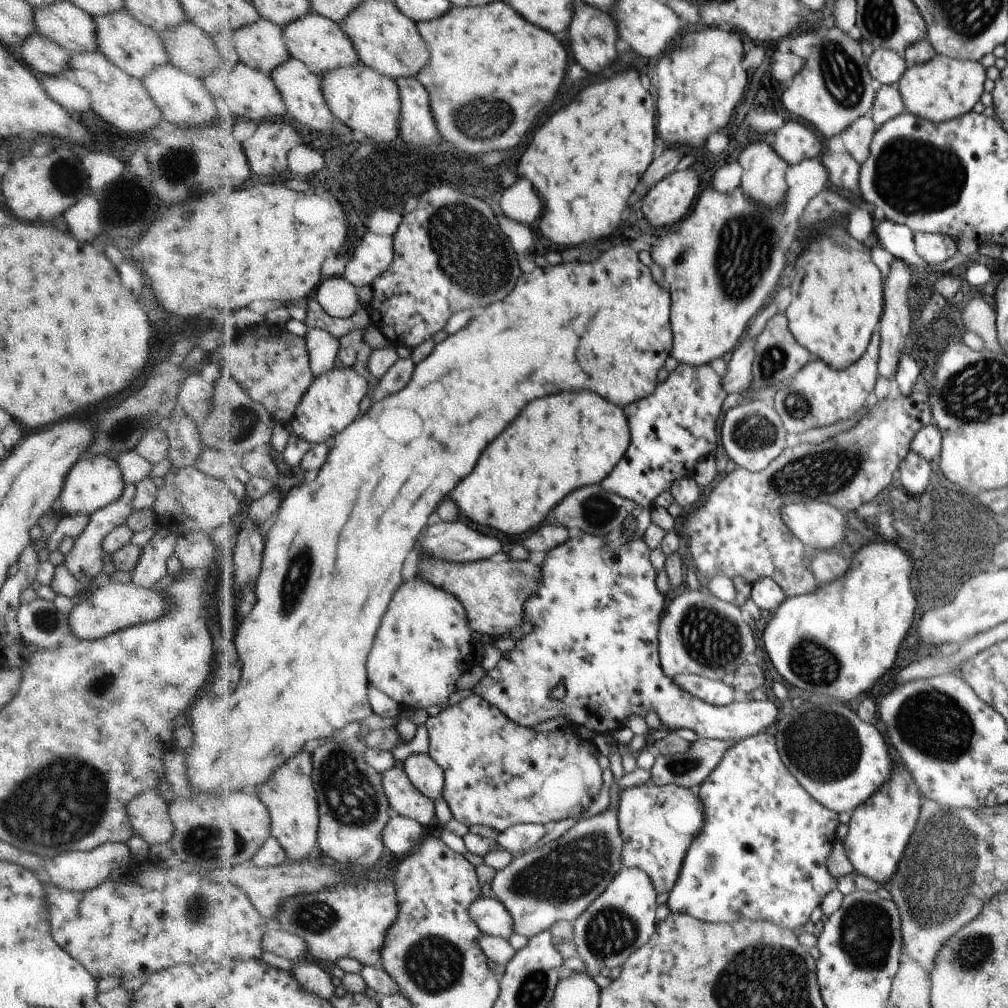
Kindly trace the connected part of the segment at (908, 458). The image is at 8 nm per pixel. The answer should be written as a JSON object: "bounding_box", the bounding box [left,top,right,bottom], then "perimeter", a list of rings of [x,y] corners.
{"bounding_box":[898,450,932,494],"perimeter":[[[909,450],[900,463],[898,472],[900,472],[900,482],[908,492],[922,494],[926,490],[930,478],[928,474],[932,472],[932,468],[922,455]]]}

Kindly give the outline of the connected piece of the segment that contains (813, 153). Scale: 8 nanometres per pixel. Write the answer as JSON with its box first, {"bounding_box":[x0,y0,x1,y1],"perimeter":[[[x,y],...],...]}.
{"bounding_box":[773,116,822,164],"perimeter":[[[786,116],[783,125],[773,136],[775,151],[788,164],[796,164],[806,159],[820,157],[822,144],[812,128],[800,124],[796,118]]]}

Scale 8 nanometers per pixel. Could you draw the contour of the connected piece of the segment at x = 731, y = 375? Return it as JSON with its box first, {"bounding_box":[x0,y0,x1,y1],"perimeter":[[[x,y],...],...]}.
{"bounding_box":[722,338,755,394],"perimeter":[[[743,338],[728,360],[726,375],[722,377],[728,394],[748,394],[751,386],[751,366],[755,357],[754,345],[755,338]]]}

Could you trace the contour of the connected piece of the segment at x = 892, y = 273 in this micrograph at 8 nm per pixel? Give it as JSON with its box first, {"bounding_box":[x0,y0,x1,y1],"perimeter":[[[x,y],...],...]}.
{"bounding_box":[878,258,912,377],"perimeter":[[[892,258],[888,266],[889,272],[885,284],[885,301],[883,304],[883,314],[881,317],[878,332],[882,334],[881,342],[881,362],[879,371],[884,377],[890,376],[897,370],[898,361],[900,361],[902,350],[908,342],[908,335],[911,334],[910,327],[910,306],[908,305],[908,290],[912,284],[912,274],[910,265],[902,259]]]}

